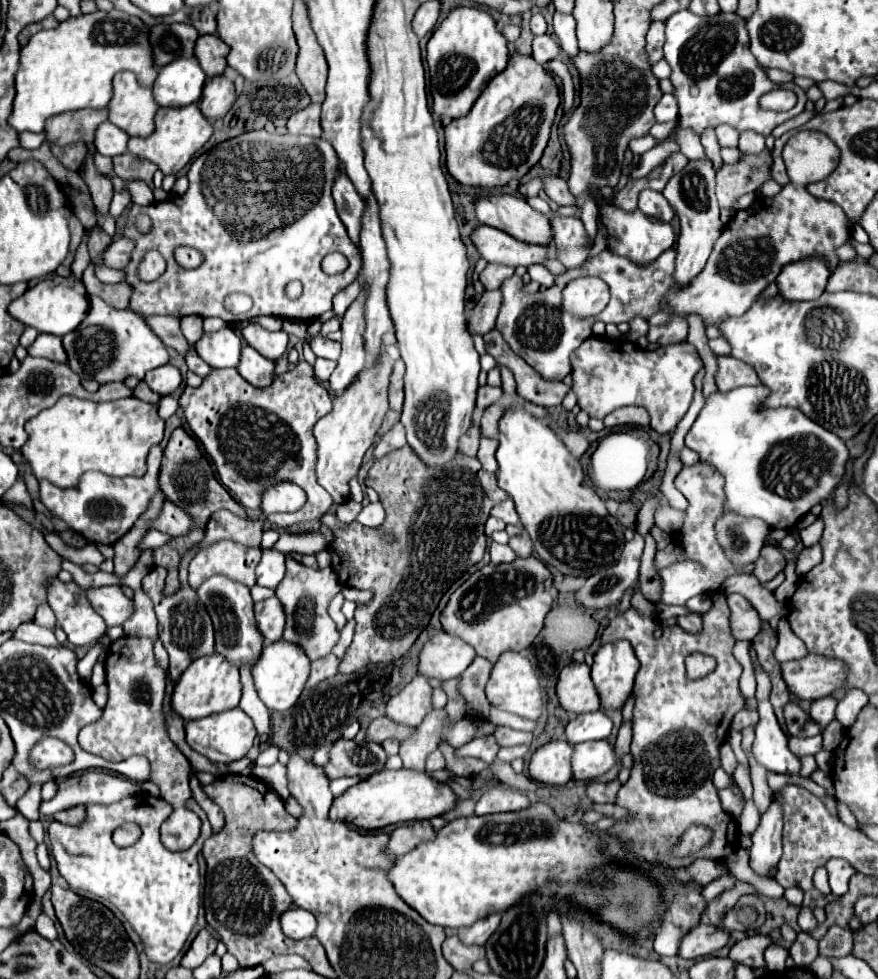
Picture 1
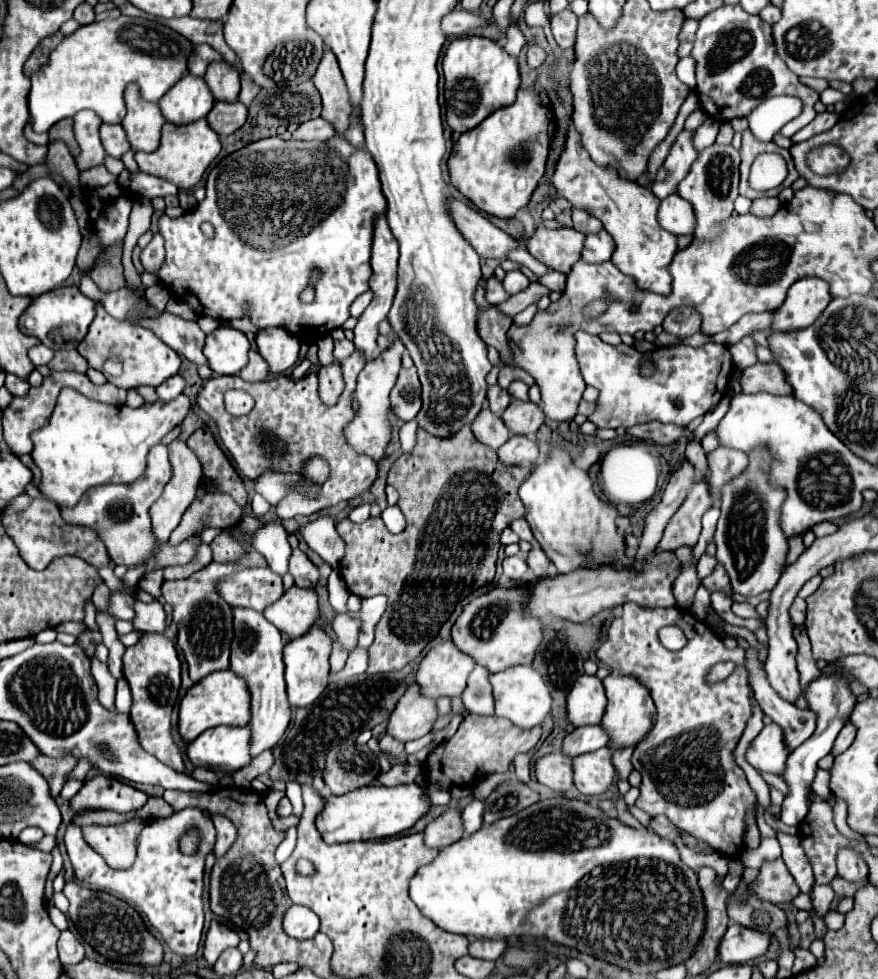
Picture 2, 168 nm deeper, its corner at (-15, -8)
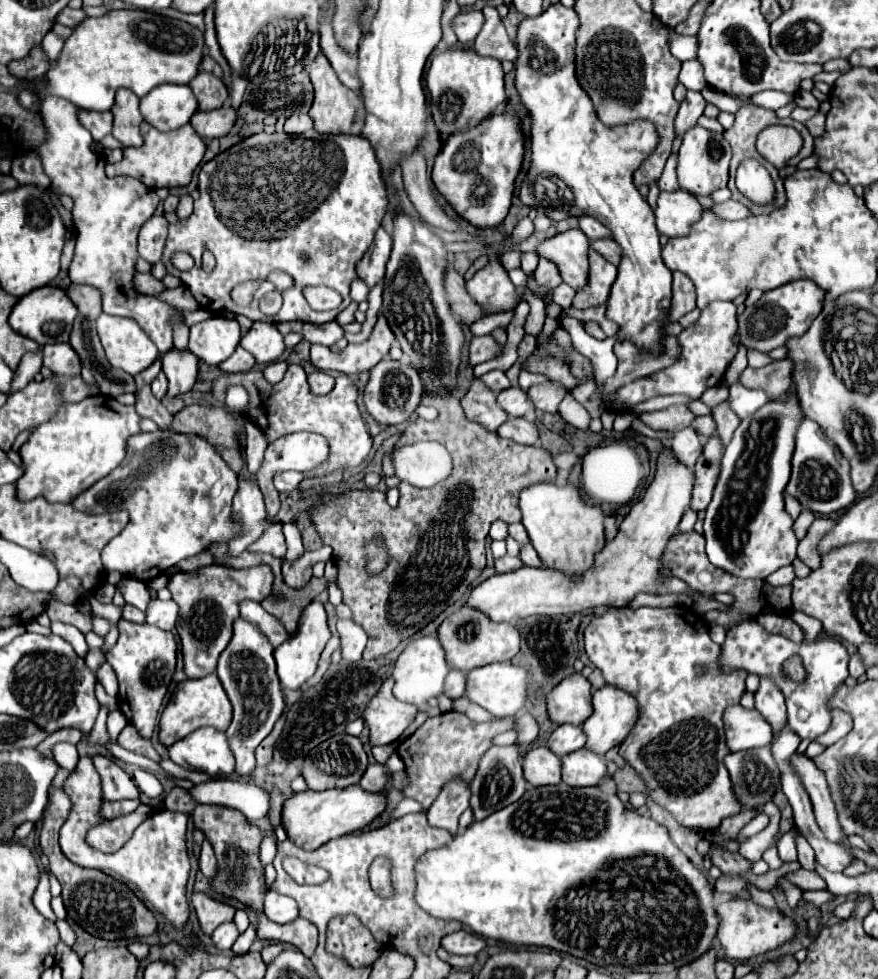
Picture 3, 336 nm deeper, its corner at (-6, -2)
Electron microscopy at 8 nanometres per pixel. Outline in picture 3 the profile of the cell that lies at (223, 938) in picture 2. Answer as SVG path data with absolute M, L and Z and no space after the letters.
M194 894L192 896L192 906L196 910L200 930L204 936L210 936L218 924L230 922L234 918L234 908L222 904L220 900L214 900L206 894Z

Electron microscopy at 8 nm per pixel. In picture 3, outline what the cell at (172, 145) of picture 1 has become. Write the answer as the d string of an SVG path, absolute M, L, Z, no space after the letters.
M144 122L140 126L144 144L140 148L124 148L124 160L120 164L107 163L105 174L109 178L119 175L134 176L142 180L148 188L176 188L186 186L192 178L194 168L200 164L206 152L206 140L190 126L182 126L172 132L158 132L154 126Z

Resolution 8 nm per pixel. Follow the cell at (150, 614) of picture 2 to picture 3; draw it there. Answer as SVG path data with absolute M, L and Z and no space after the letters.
M152 598L146 610L146 624L158 626L162 630L172 630L178 618L178 606L174 604L174 600L162 602L158 598Z

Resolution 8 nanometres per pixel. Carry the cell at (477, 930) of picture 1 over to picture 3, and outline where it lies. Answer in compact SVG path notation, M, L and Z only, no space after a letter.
M460 930L460 932L452 932L452 934L444 936L442 946L448 952L452 952L452 954L466 956L466 954L478 954L478 952L482 952L486 948L486 942L484 942L484 938L480 938L480 936L472 934L472 932Z

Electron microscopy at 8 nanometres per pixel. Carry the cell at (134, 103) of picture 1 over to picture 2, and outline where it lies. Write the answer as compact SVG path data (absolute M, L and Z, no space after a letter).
M129 84L125 90L127 116L123 118L123 128L127 140L135 152L155 152L159 146L161 126L165 118L159 112L159 106L141 98L137 84Z

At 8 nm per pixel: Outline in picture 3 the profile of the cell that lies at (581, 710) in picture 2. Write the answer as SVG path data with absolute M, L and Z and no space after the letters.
M570 674L548 694L548 716L554 724L584 724L592 714L590 682L582 674Z

